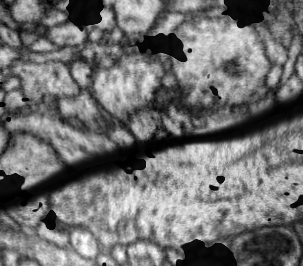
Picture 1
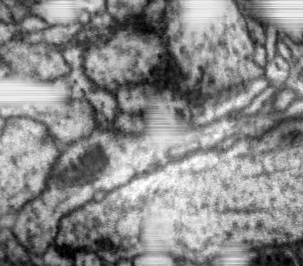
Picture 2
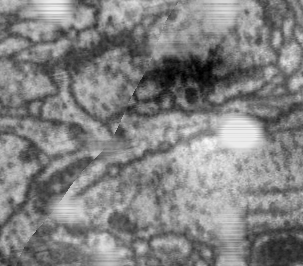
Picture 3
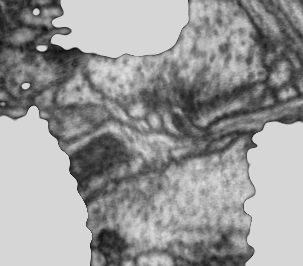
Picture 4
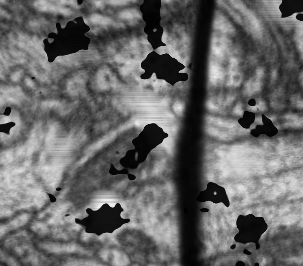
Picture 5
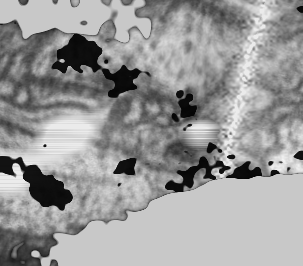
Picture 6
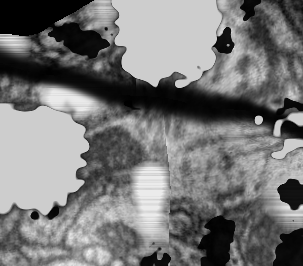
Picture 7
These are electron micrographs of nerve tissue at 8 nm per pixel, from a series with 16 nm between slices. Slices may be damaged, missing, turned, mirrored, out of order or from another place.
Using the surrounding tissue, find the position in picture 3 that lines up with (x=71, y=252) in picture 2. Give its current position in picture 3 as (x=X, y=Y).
(x=82, y=230)

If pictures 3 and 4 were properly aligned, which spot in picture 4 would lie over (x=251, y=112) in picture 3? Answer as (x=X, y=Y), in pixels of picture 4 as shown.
(x=237, y=128)

